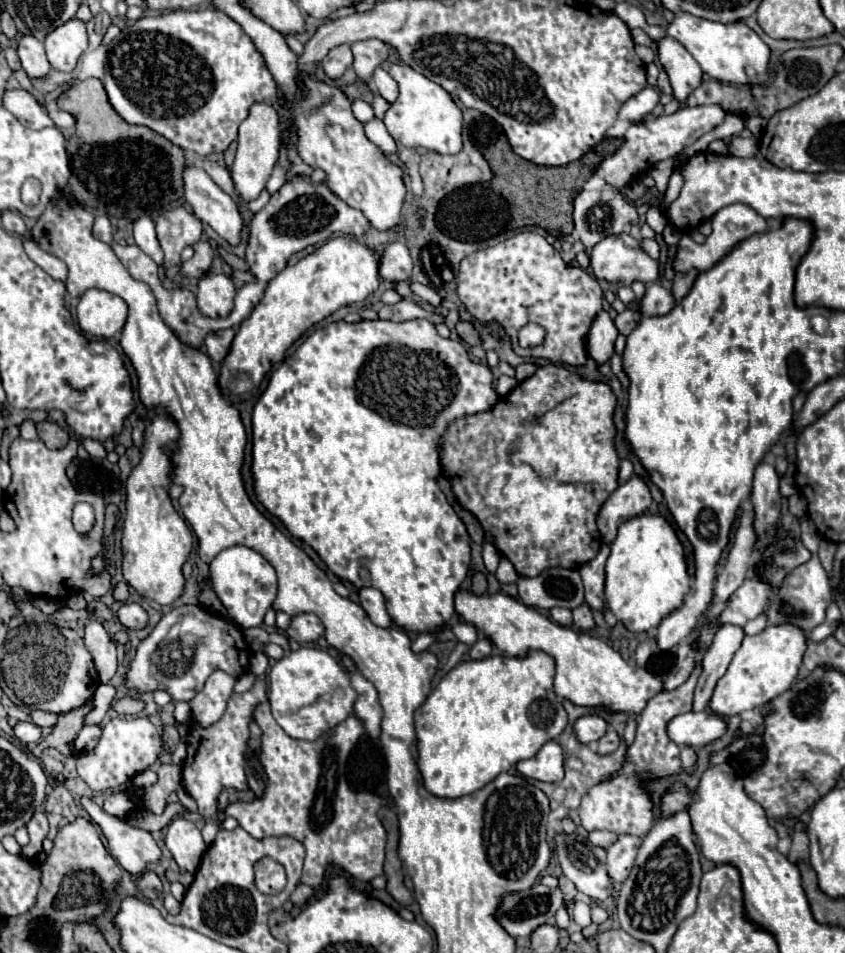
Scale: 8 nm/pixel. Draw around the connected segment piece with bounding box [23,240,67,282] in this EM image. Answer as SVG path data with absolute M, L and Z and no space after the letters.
M25 240L23 246L25 246L27 256L29 256L35 264L39 264L49 276L53 276L55 280L61 280L61 282L67 280L67 266L65 266L63 260L47 254L47 252L43 252L33 240Z

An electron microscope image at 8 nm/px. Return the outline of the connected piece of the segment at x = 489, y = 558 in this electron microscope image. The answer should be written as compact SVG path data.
M491 542L483 544L483 560L485 560L485 568L487 568L489 572L495 572L495 570L497 570L499 558L501 558L501 556L499 556L497 548L495 548Z

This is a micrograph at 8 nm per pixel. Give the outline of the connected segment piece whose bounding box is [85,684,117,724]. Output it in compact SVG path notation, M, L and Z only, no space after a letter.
M101 684L101 686L97 688L97 694L95 694L95 708L93 708L91 714L85 716L85 724L99 724L99 722L103 720L105 712L109 710L115 694L117 694L115 686L111 686L111 684Z

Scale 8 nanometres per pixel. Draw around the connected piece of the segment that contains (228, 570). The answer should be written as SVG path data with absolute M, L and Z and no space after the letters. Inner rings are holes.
M231 546L219 552L209 564L209 582L217 598L223 602L231 622L241 630L261 626L267 608L271 608L277 596L277 576L273 566L247 546Z

